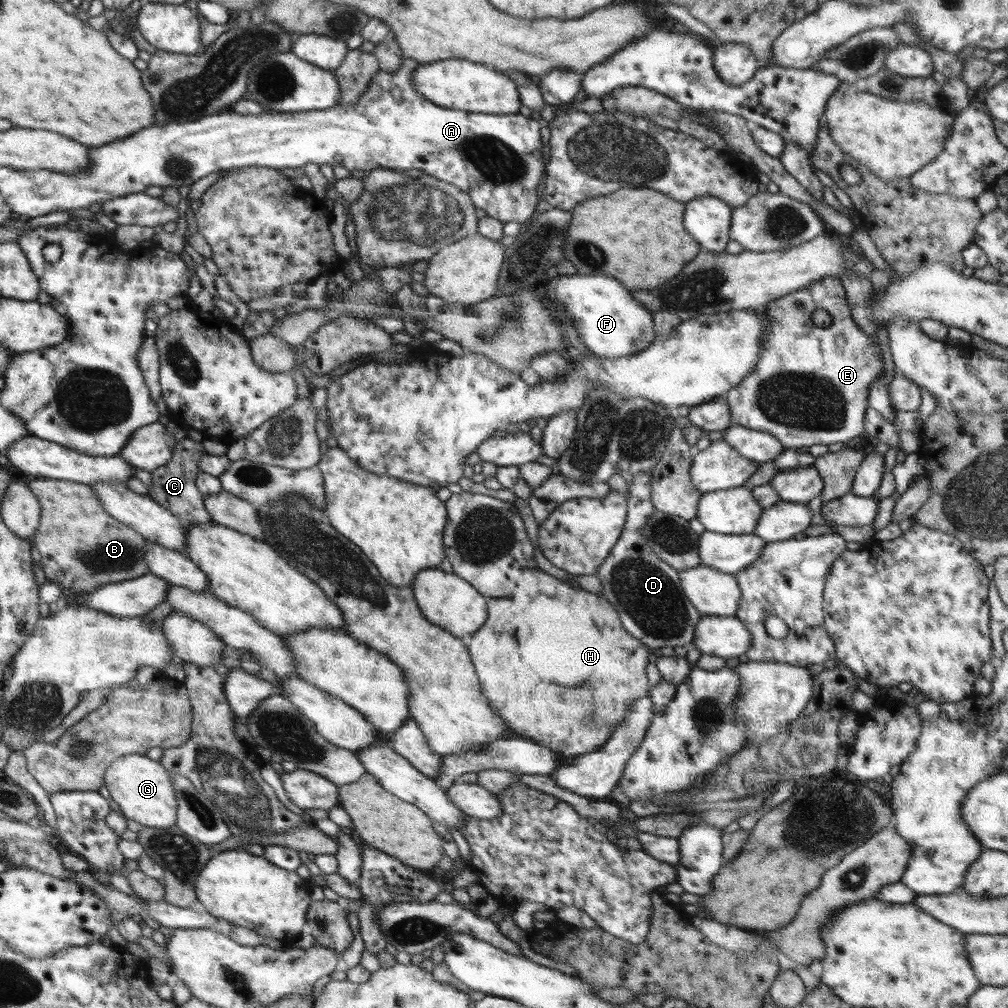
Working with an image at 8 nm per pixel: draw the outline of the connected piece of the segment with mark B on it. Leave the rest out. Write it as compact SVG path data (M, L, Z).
M34 478L28 485L41 505L40 526L32 537L34 547L41 555L47 581L58 584L62 594L76 600L102 586L130 581L149 572L146 550L151 542L108 514L92 486L52 478Z

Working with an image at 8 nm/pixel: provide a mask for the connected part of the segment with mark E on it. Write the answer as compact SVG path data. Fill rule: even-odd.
M824 277L820 282L815 282L806 288L785 294L779 299L770 301L763 307L766 314L766 326L761 336L761 351L757 365L739 382L737 386L730 389L726 394L726 400L730 409L731 422L734 425L745 426L752 430L761 430L762 432L769 432L772 436L775 436L782 446L786 449L797 449L802 446L812 446L812 444L834 444L835 442L841 442L843 444L851 444L857 440L857 437L864 432L864 418L866 409L868 406L868 393L869 386L876 380L876 377L880 377L882 374L882 355L880 353L880 347L877 343L877 338L871 338L867 334L864 334L858 325L853 322L851 318L851 308L847 303L847 297L845 296L845 288L842 281L838 277ZM814 310L826 310L832 317L832 324L824 328L819 328L814 325L812 321L812 314Z

